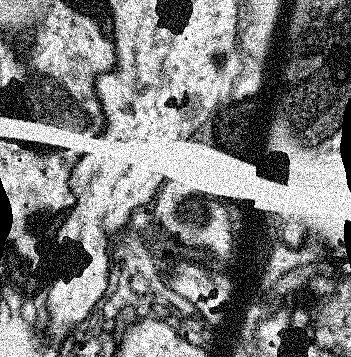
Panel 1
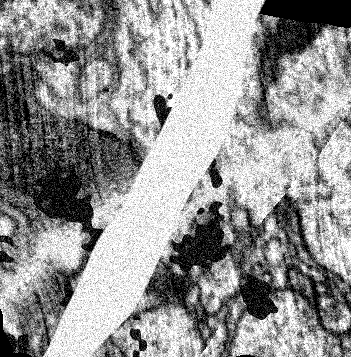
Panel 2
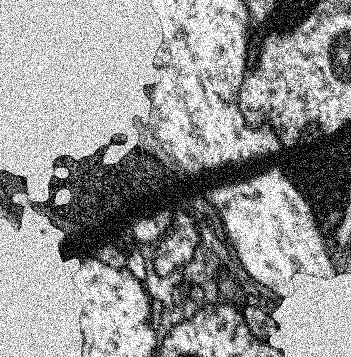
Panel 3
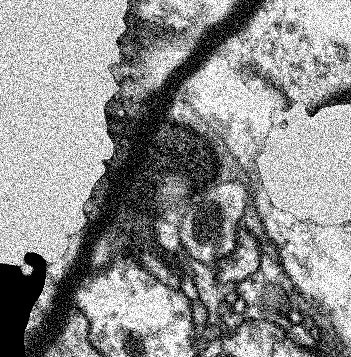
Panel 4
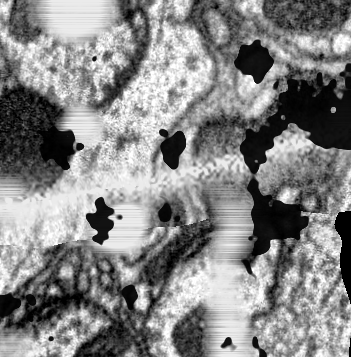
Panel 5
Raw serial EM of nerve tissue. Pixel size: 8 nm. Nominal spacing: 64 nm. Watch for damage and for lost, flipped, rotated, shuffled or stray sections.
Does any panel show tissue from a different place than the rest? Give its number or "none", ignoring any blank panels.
none

